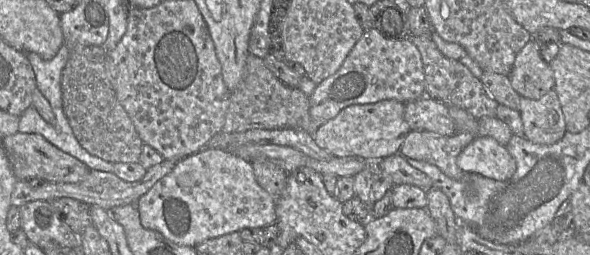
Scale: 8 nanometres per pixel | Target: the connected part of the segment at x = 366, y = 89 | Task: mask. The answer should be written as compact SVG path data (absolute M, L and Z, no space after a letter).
M374 27L364 31L339 70L316 86L309 97L309 134L341 110L354 104L371 104L381 100L407 103L425 96L425 76L421 54L408 39L388 40Z

